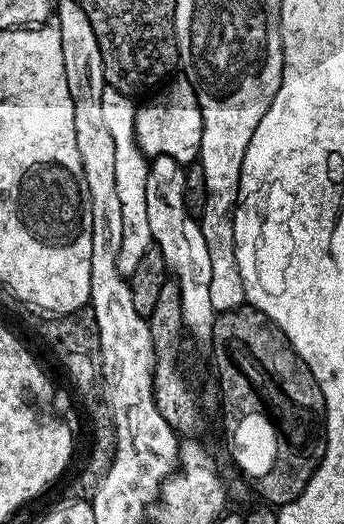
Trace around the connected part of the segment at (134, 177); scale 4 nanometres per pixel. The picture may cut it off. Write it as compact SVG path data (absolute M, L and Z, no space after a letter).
M107 89L106 118L110 121L108 128L112 131L112 140L118 144L116 193L120 196L120 213L124 216L124 240L120 240L118 267L122 275L129 276L136 268L136 263L144 257L144 252L152 248L154 237L152 228L148 228L148 200L144 196L148 184L148 165L145 161L138 162L133 128L135 107L126 102L118 103L120 100L126 101L123 98L121 90Z

